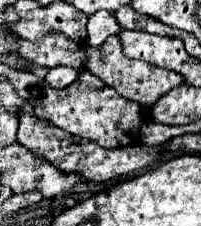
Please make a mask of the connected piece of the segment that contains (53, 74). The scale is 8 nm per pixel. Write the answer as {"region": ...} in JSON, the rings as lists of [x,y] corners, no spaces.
{"region":[[[59,66],[59,68],[51,68],[45,76],[47,84],[51,84],[53,88],[65,88],[69,84],[73,84],[77,80],[79,70],[77,68],[67,68],[67,66]]]}

